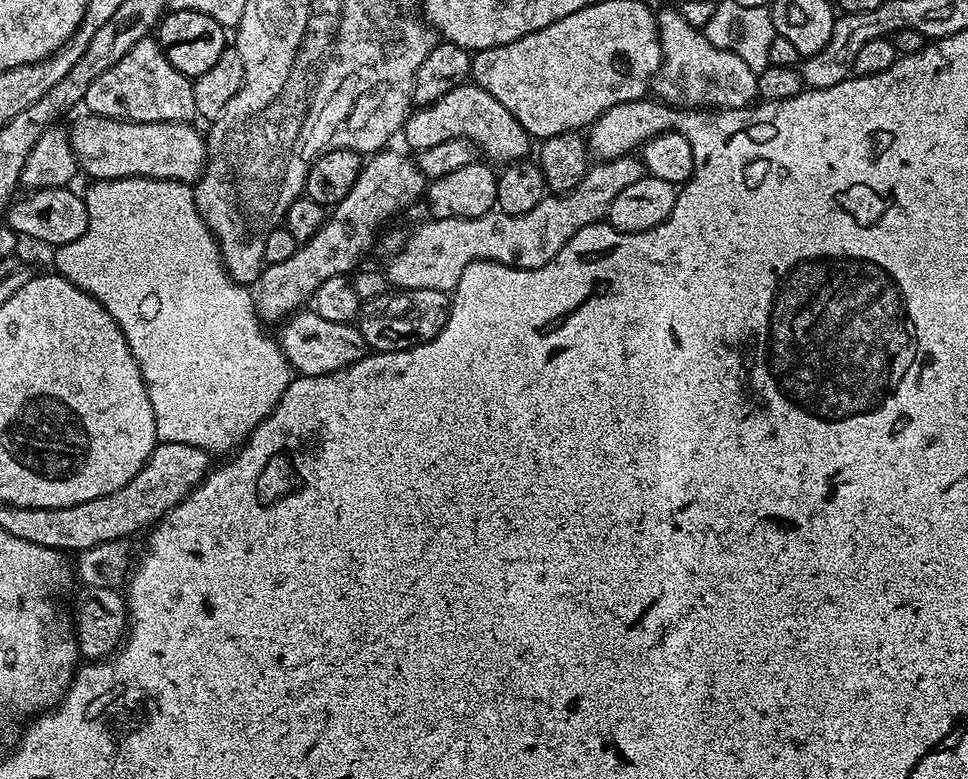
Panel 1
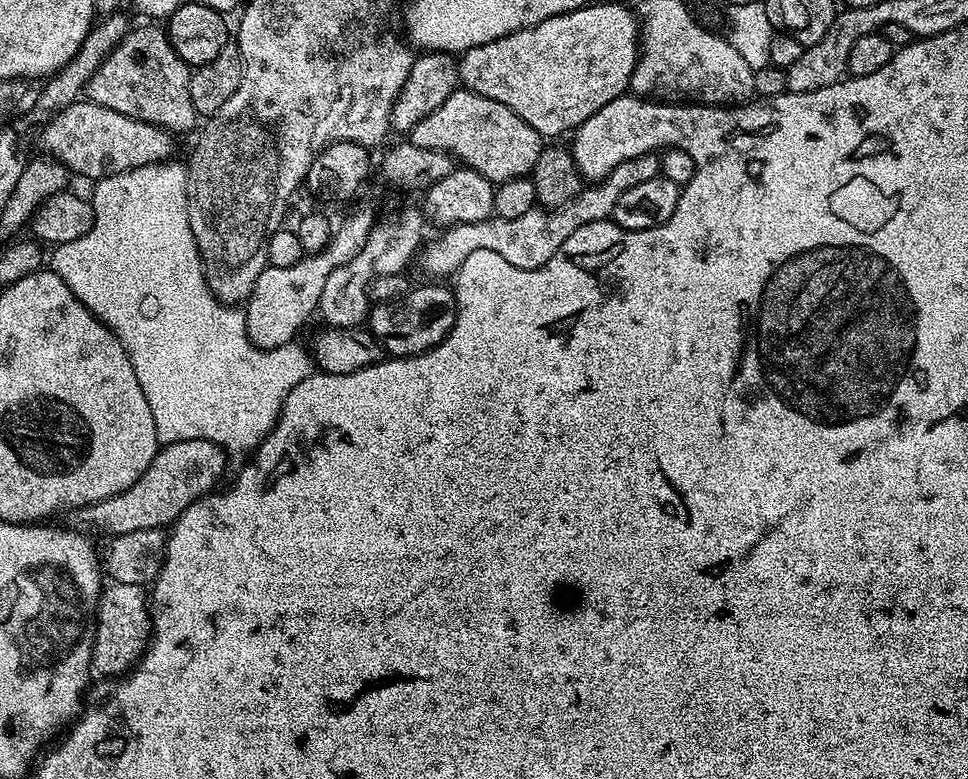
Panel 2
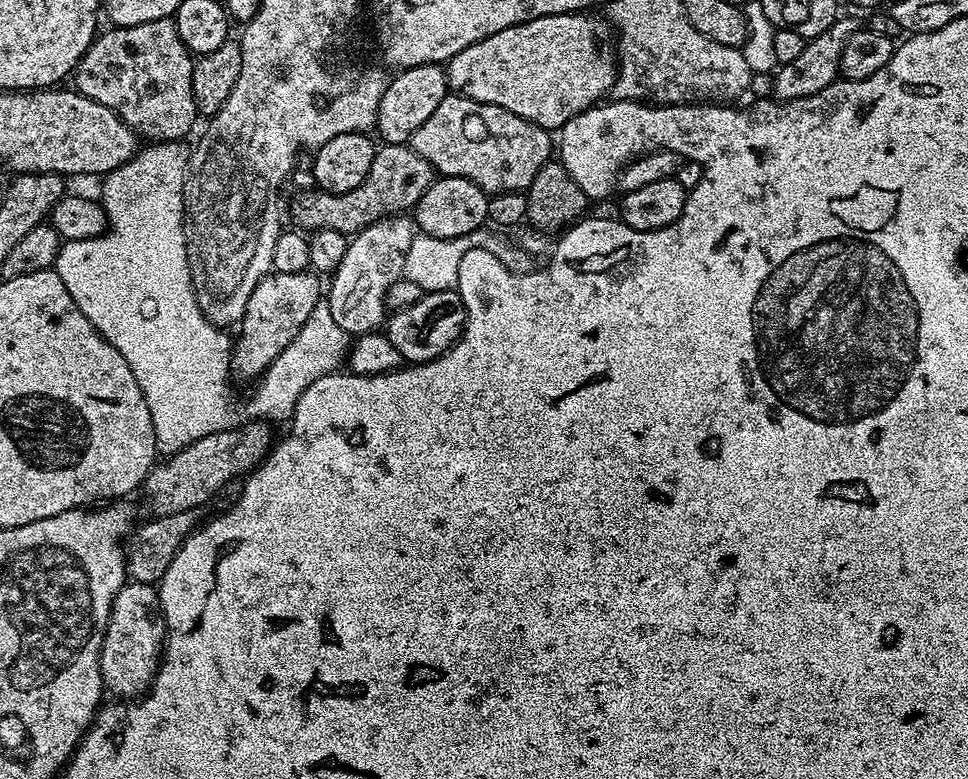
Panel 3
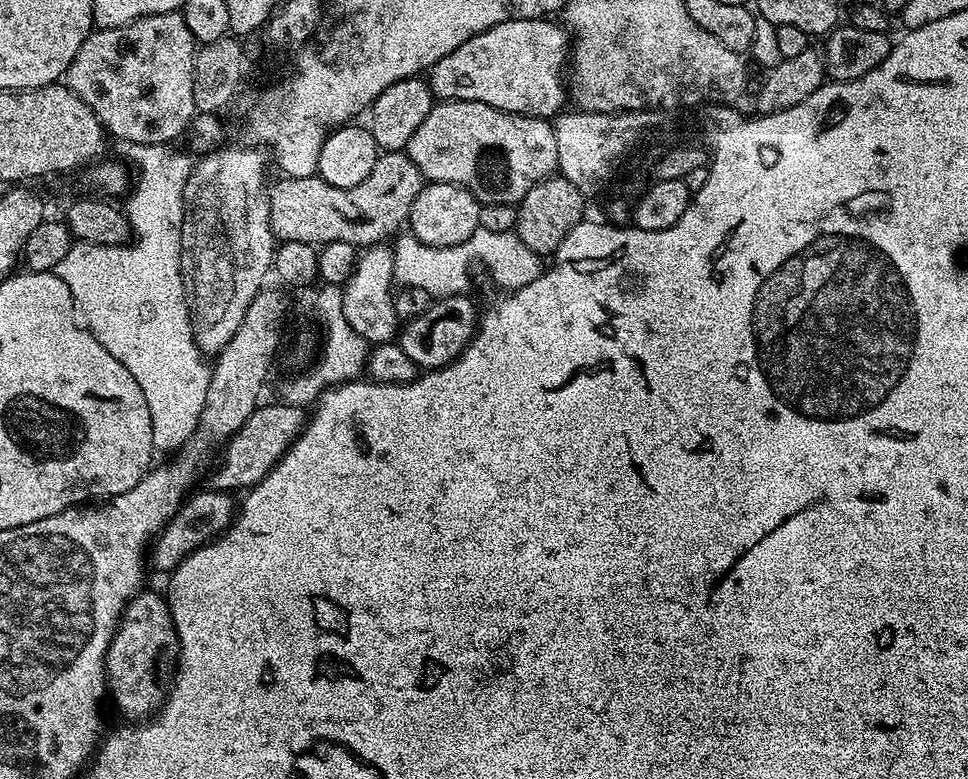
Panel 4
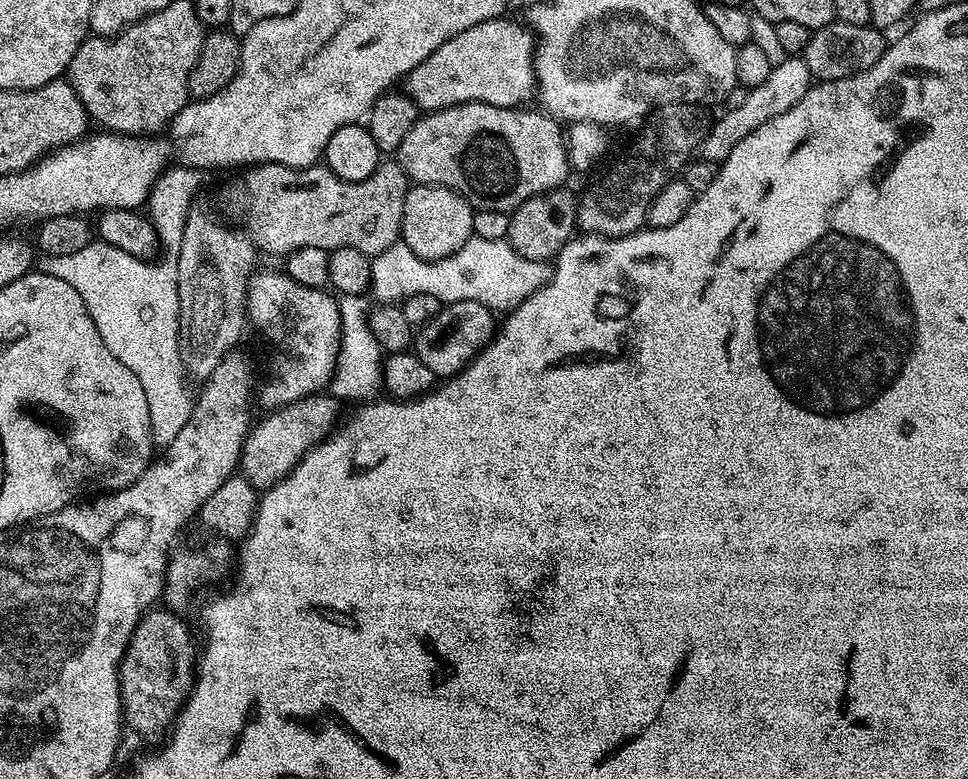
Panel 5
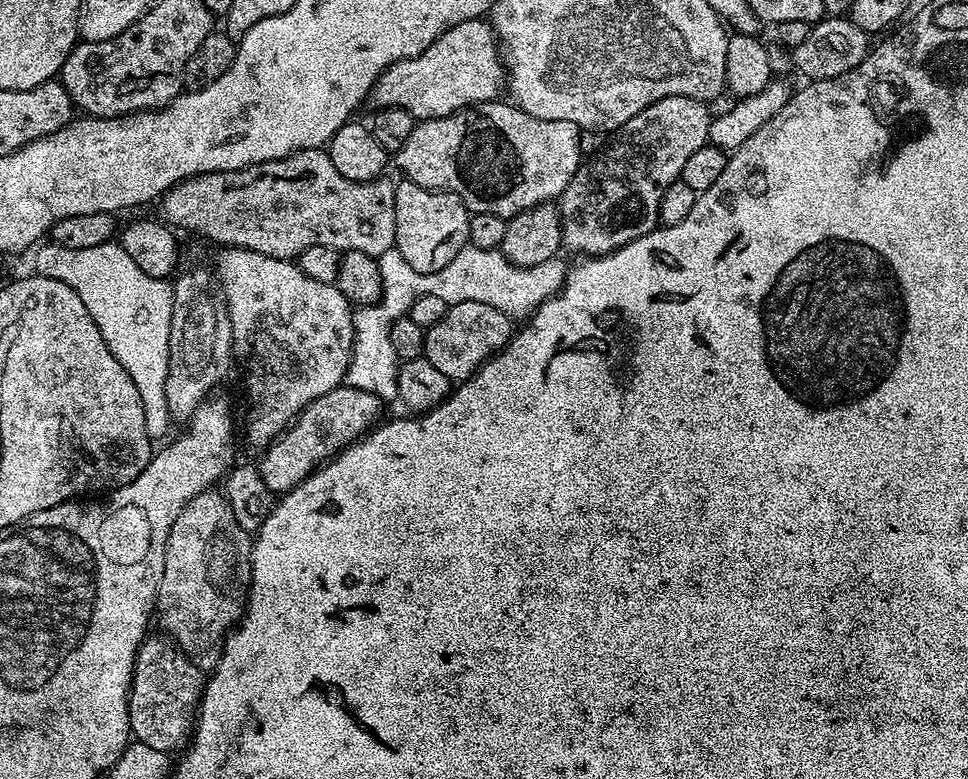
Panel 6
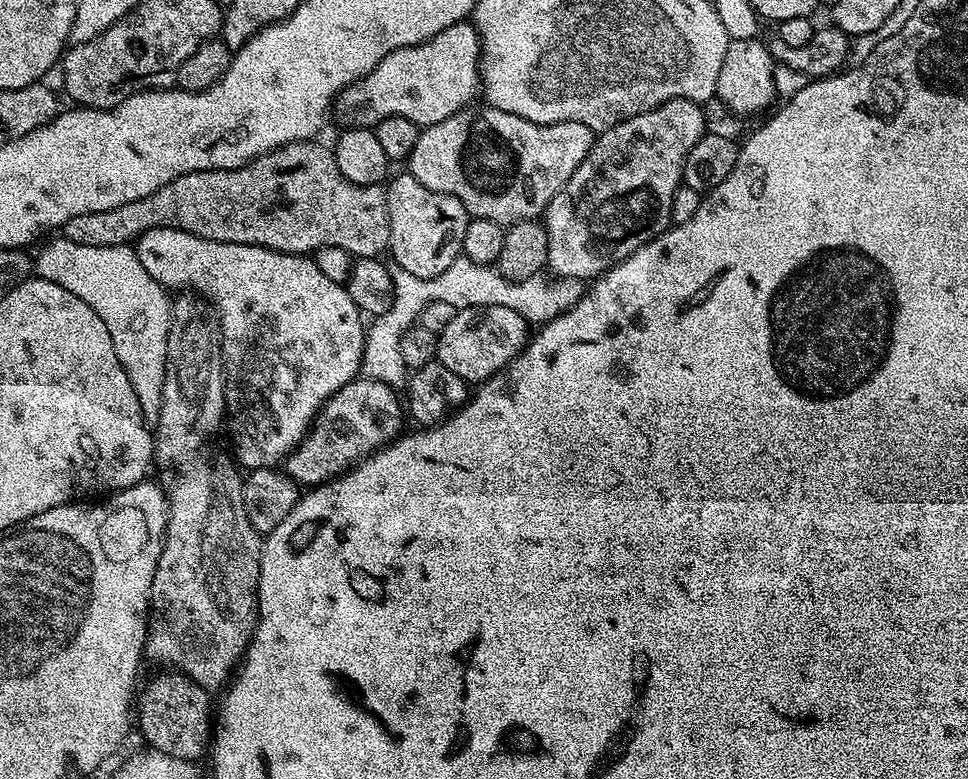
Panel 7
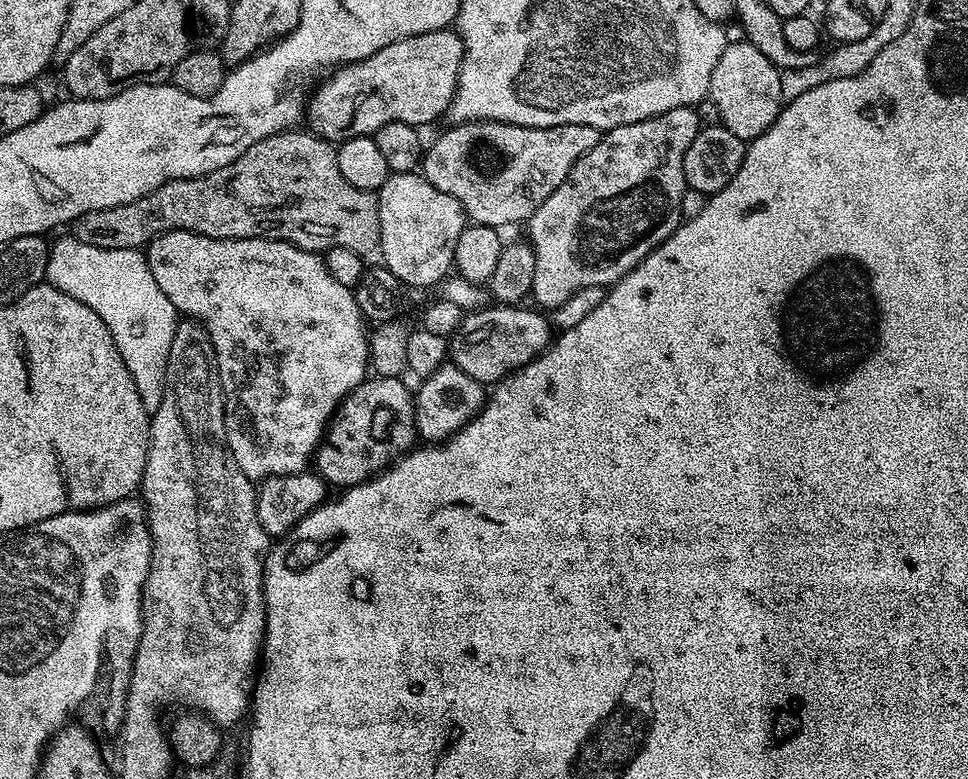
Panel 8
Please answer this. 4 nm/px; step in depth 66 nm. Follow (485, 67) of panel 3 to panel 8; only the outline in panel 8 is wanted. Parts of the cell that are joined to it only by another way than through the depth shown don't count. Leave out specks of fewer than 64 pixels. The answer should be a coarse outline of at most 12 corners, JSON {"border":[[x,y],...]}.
{"border":[[451,27],[325,75],[307,123],[329,142],[432,124],[454,98]]}

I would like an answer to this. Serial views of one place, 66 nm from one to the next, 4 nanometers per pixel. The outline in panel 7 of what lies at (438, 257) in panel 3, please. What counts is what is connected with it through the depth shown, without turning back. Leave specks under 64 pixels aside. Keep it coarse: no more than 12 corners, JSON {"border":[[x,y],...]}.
{"border":[[463,254],[434,278],[393,267],[396,300],[366,331],[400,352],[429,302],[507,306],[539,326],[585,281],[508,280]]}

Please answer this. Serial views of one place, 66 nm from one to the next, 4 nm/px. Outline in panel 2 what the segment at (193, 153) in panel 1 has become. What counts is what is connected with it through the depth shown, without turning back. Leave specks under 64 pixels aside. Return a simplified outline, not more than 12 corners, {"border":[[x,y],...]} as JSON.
{"border":[[81,98],[39,129],[95,182],[173,159],[173,133]]}

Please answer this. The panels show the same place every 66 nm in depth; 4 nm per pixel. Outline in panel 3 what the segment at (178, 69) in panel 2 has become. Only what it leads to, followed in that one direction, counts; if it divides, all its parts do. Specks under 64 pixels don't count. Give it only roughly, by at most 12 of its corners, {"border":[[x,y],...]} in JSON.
{"border":[[175,19],[107,30],[75,91],[145,141],[198,121]]}

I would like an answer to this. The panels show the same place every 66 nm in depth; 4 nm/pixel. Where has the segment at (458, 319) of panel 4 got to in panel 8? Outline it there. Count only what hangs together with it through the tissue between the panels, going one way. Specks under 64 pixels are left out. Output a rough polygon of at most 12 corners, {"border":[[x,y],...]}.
{"border":[[535,307],[469,311],[450,360],[495,386],[554,339]]}

